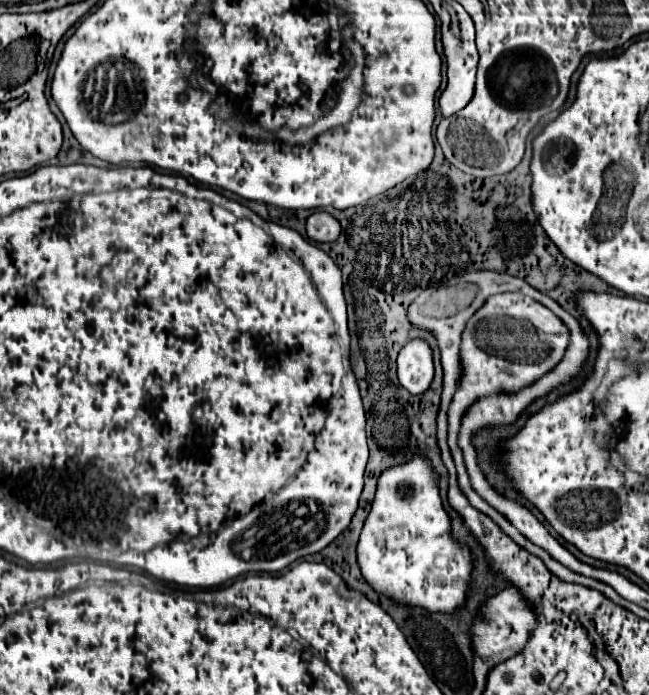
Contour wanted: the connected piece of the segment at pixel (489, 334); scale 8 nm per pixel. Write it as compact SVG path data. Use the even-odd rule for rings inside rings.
M501 293L493 295L487 305L483 305L465 327L461 341L461 361L465 361L465 377L461 379L461 389L455 393L449 407L449 448L459 475L459 487L471 505L489 515L515 543L519 543L521 533L509 523L507 517L491 509L491 505L471 487L463 453L457 445L459 425L465 413L481 397L493 397L497 393L519 393L525 387L539 381L543 375L553 371L553 367L565 357L569 347L569 329L567 325L545 305L533 301L523 293Z

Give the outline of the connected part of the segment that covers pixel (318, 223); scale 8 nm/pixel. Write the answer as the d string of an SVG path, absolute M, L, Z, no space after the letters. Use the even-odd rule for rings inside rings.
M317 211L307 219L307 235L315 241L335 241L341 233L339 221L327 213L327 211Z

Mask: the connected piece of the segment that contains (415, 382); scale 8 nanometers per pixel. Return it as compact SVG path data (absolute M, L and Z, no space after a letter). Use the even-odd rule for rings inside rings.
M411 339L397 359L399 383L417 395L429 389L433 381L433 349L425 339Z

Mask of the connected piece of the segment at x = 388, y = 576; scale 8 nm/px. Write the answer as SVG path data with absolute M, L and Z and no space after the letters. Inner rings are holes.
M415 453L409 461L381 471L377 479L375 499L357 543L357 563L369 587L389 597L391 601L397 601L397 605L405 605L411 609L421 607L429 613L449 615L465 607L467 603L471 573L475 571L475 559L473 551L453 535L451 517L443 507L437 481L439 473L435 473L429 457L423 453Z

